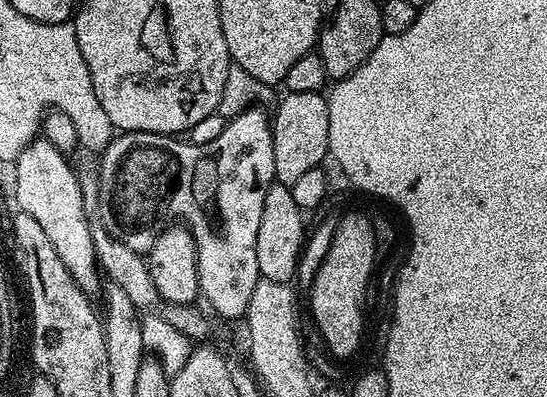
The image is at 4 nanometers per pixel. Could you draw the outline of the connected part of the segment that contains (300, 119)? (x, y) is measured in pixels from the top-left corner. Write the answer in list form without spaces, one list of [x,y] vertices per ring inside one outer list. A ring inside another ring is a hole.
[[[287,92],[275,108],[271,120],[273,166],[278,183],[290,186],[308,170],[320,167],[329,156],[329,106],[323,92],[297,94]]]

